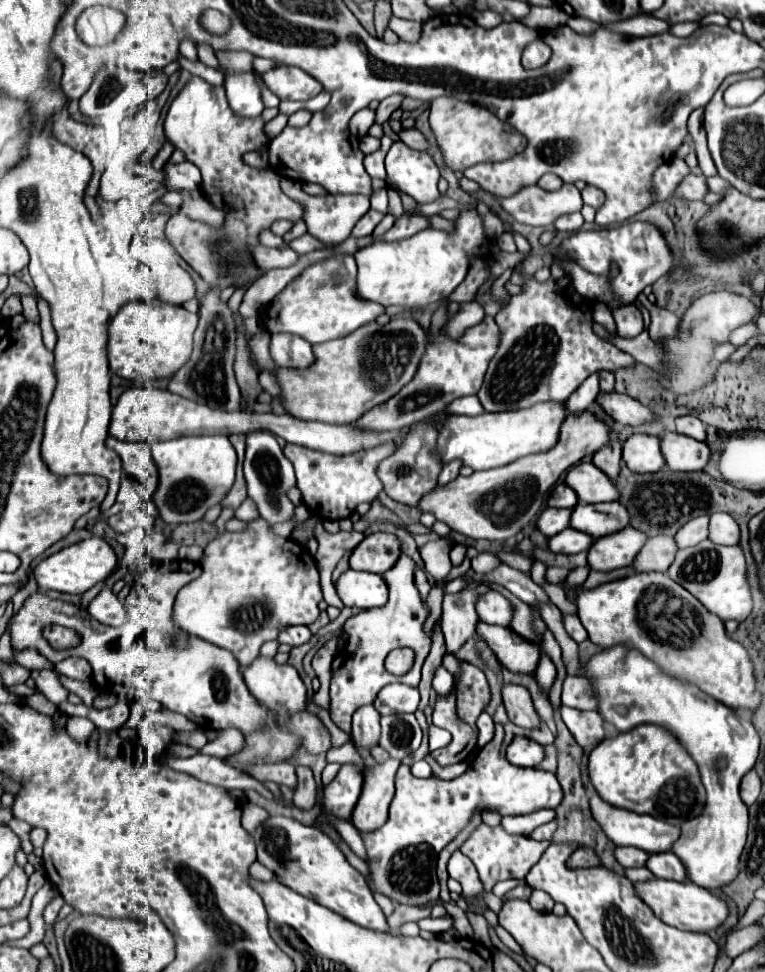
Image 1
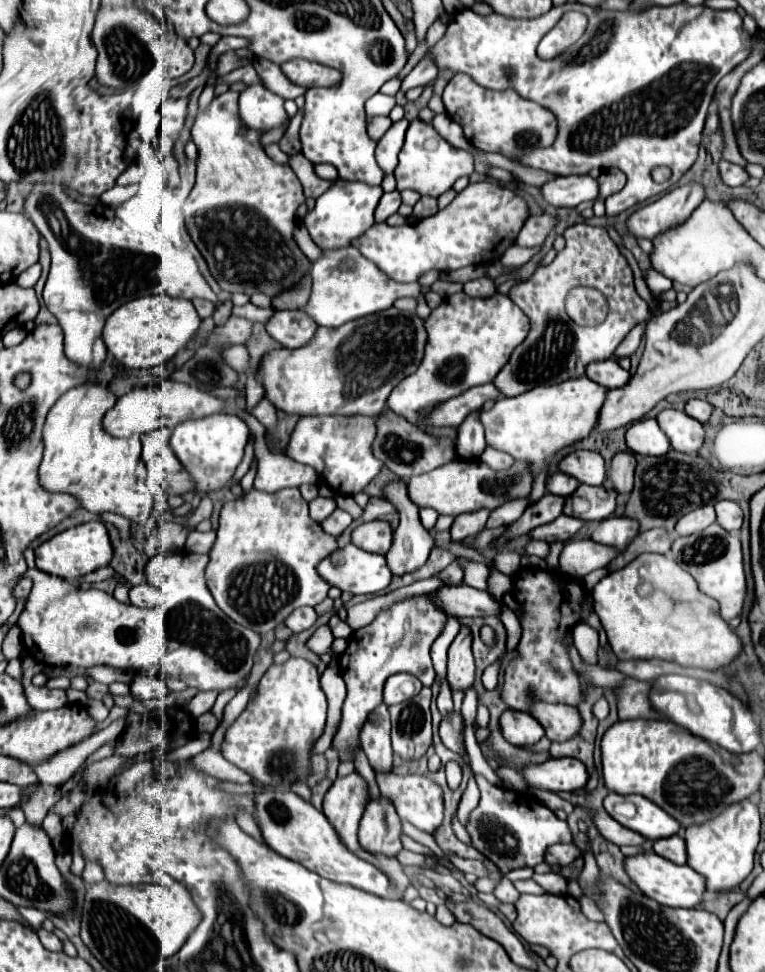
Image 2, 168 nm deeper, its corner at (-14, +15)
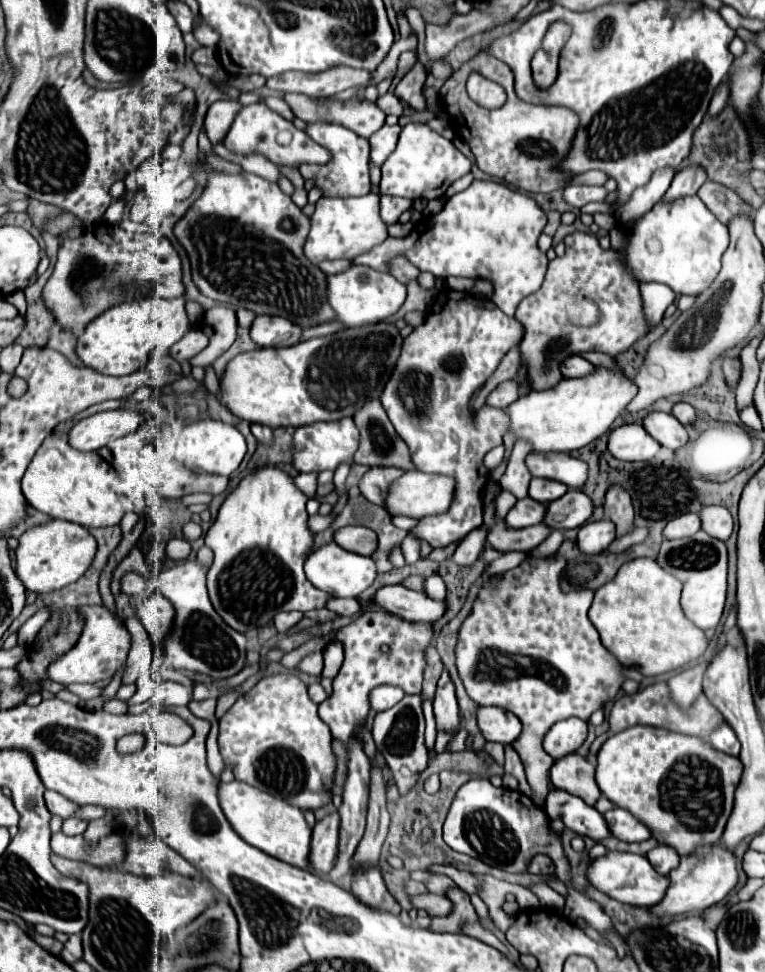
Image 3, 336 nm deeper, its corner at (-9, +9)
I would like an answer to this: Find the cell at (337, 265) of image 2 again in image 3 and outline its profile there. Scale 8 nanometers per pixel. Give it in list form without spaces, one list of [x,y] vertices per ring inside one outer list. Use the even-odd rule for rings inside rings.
[[[354,265],[344,273],[328,277],[328,301],[336,311],[336,319],[346,327],[372,325],[398,313],[398,309],[406,301],[406,285],[390,273],[374,271],[366,265]]]

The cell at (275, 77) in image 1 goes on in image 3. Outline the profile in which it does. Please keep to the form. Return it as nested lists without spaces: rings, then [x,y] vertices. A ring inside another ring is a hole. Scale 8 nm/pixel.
[[[332,67],[322,73],[284,73],[266,81],[278,93],[304,93],[308,97],[332,97],[354,85],[369,86],[371,74],[352,67]]]

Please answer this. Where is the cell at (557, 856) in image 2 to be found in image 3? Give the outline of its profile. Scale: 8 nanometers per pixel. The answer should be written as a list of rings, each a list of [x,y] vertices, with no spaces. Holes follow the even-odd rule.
[[[536,855],[530,863],[528,863],[528,873],[540,873],[540,875],[552,875],[554,873],[554,865],[552,859],[546,855]]]

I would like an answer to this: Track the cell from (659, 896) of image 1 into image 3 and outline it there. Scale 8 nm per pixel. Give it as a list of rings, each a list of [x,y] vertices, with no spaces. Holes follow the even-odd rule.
[[[608,851],[606,855],[592,859],[586,869],[586,877],[590,885],[602,891],[604,895],[610,895],[620,903],[628,903],[636,907],[650,907],[658,903],[668,889],[668,877],[656,873],[644,855],[622,853],[622,851]]]

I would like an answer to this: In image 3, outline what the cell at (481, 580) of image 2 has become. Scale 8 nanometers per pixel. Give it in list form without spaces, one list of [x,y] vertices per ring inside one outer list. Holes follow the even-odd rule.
[[[482,527],[470,531],[470,535],[466,535],[458,543],[458,547],[456,547],[454,555],[452,555],[452,561],[458,563],[458,565],[472,565],[478,559],[484,543],[486,543],[486,531]]]

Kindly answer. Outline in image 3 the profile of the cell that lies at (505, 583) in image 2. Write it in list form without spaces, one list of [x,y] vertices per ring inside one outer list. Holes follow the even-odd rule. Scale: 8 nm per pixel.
[[[524,497],[524,499],[518,499],[518,503],[508,511],[506,523],[514,529],[538,525],[544,519],[544,511],[546,511],[546,505],[530,499],[530,497]]]

